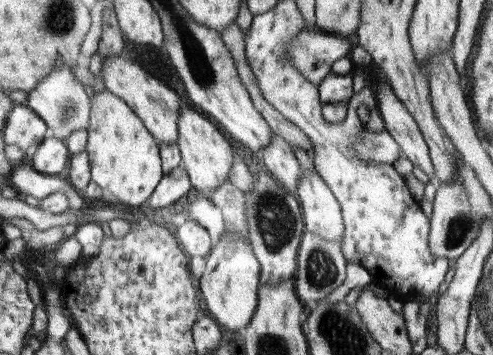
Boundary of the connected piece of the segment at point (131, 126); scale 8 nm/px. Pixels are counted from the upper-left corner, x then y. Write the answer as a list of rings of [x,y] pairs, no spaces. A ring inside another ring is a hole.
[[[98,89],[91,98],[90,123],[86,150],[89,155],[91,178],[102,190],[109,190],[122,206],[143,204],[164,177],[160,148],[156,138],[147,130],[135,111],[122,99],[105,89]]]

